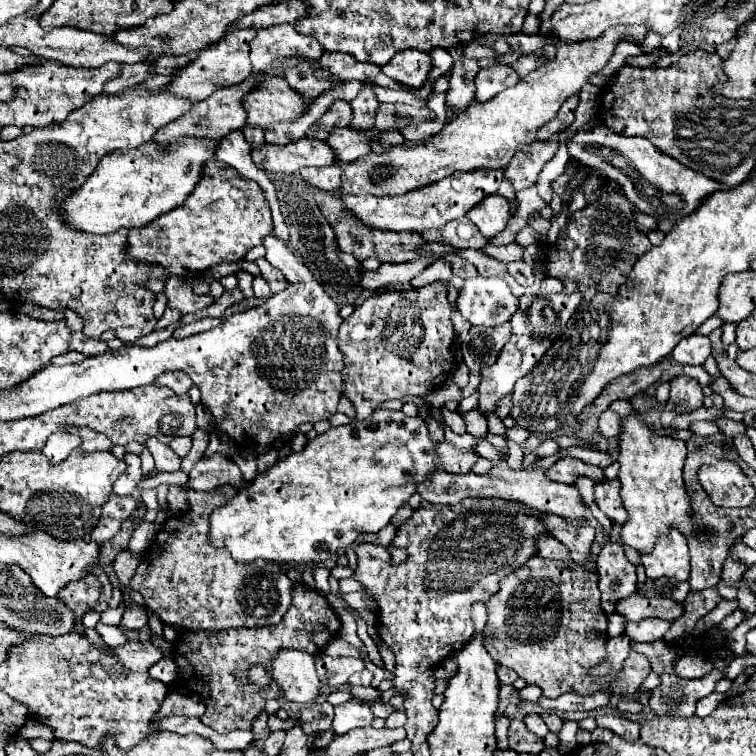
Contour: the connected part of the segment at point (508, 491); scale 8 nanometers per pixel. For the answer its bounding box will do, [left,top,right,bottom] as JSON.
[419,450,583,520]

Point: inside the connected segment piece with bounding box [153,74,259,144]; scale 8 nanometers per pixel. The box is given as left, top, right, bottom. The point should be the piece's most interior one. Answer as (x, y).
(222, 112)

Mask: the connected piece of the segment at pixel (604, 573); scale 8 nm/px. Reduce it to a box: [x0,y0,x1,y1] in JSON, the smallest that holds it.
[597,542,635,614]

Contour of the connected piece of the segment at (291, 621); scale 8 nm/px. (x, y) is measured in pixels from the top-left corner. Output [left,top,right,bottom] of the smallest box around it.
[173,585,341,734]

